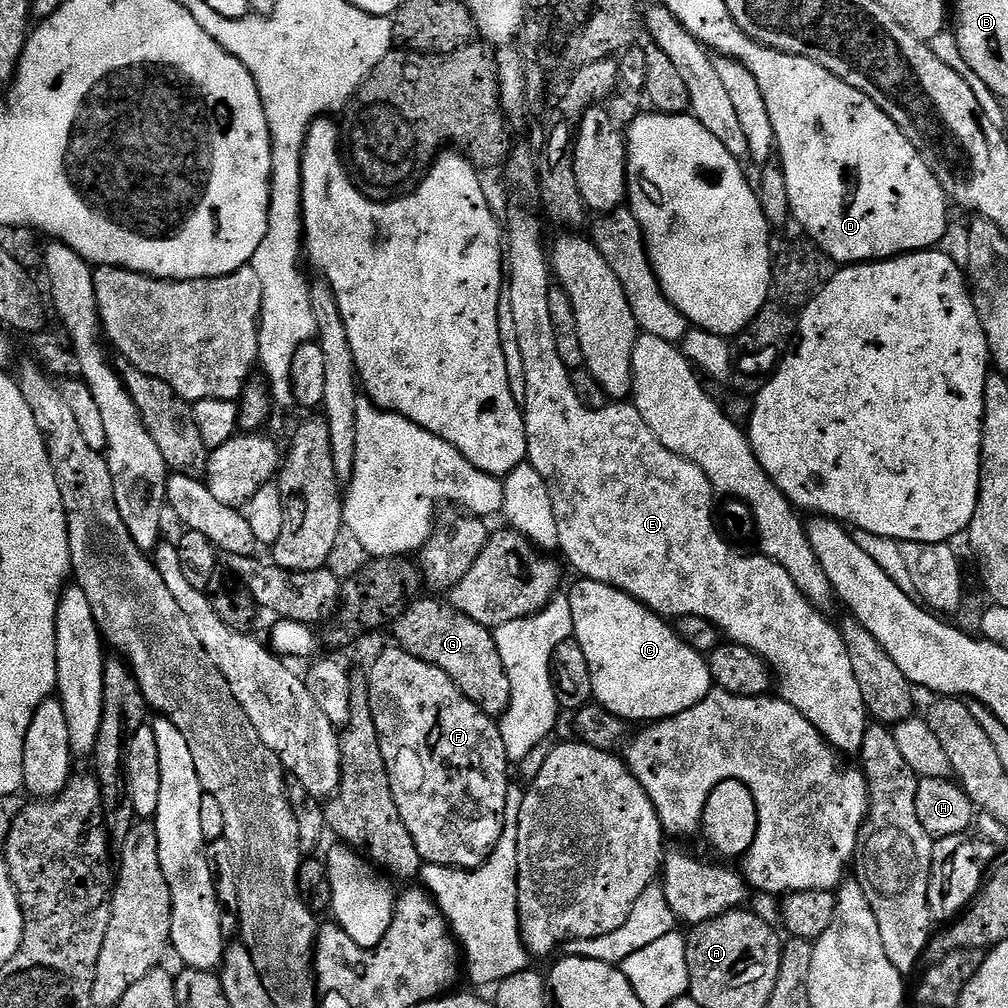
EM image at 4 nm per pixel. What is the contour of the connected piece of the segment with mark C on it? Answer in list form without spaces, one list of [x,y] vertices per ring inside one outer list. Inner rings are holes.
[[[580,578],[577,581],[572,589],[567,589],[566,595],[574,614],[572,635],[578,646],[582,646],[582,654],[586,654],[586,662],[590,666],[595,703],[625,722],[655,722],[682,714],[708,697],[714,685],[707,659],[695,652],[665,617],[657,616],[643,602],[622,590],[593,580]]]

